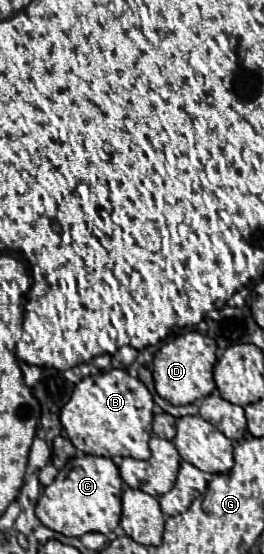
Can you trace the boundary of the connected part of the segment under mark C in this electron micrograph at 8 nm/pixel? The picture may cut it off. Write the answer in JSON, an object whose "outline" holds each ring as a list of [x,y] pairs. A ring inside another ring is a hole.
{"outline":[[[76,456],[70,458],[58,472],[56,480],[46,486],[36,504],[40,522],[64,536],[82,536],[86,532],[110,534],[120,522],[122,510],[122,478],[116,464],[104,456]]]}

